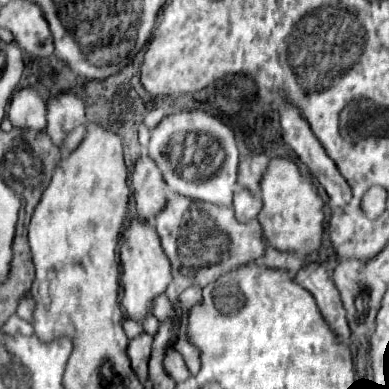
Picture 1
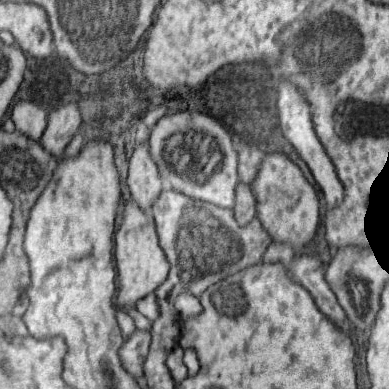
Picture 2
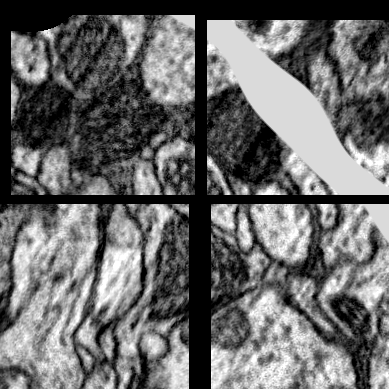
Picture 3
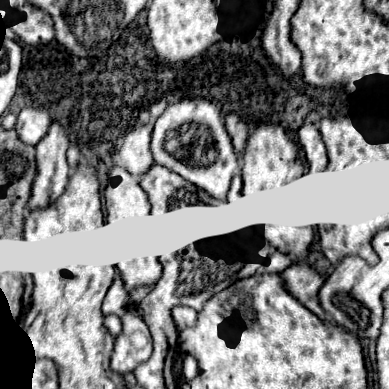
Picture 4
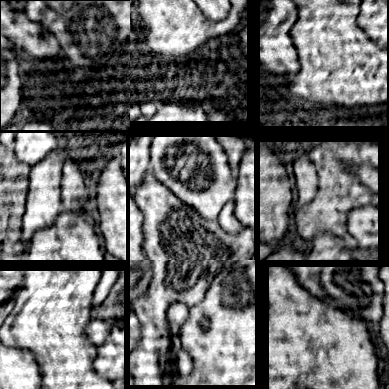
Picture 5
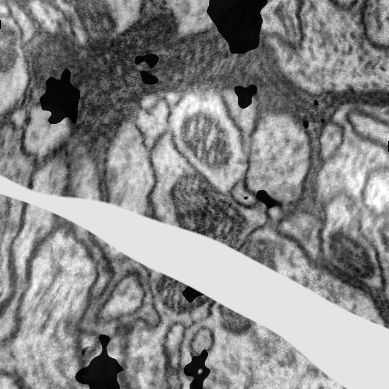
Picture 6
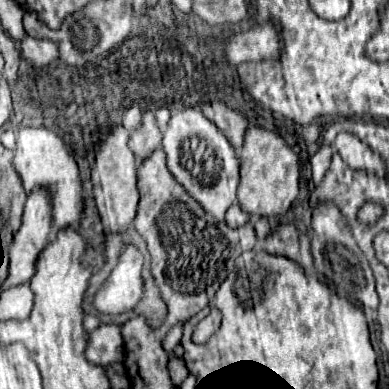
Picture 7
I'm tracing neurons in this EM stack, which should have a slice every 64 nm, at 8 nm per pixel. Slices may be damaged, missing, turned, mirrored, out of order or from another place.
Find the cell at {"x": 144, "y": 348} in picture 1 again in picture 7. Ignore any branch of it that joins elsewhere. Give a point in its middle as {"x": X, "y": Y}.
{"x": 106, "y": 347}

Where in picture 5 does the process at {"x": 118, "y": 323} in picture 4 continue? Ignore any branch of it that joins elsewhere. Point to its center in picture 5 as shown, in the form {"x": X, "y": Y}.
{"x": 99, "y": 331}

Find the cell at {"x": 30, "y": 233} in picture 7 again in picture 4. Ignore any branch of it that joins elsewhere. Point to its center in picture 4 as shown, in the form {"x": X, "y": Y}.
{"x": 53, "y": 176}

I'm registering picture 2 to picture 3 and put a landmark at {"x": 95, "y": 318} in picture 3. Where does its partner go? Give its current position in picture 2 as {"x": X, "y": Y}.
{"x": 122, "y": 288}

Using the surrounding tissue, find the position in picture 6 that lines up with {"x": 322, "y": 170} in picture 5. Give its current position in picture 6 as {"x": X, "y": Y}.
{"x": 346, "y": 131}

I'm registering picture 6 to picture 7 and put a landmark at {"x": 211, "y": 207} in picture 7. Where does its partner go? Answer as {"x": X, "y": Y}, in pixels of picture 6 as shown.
{"x": 220, "y": 187}

